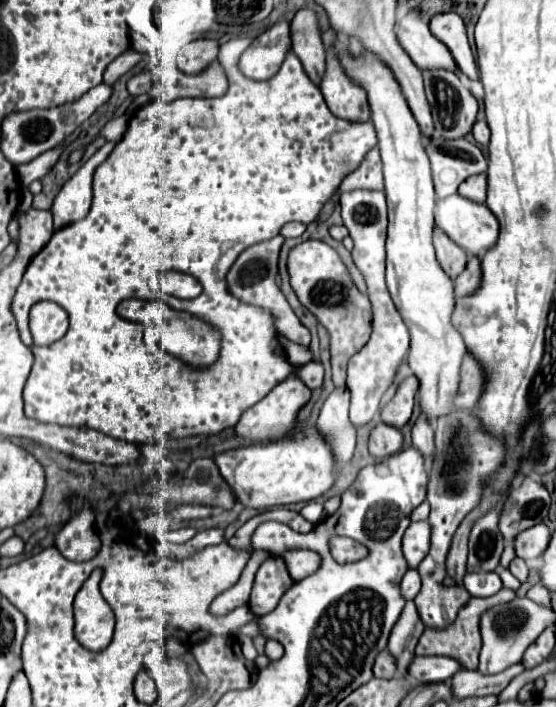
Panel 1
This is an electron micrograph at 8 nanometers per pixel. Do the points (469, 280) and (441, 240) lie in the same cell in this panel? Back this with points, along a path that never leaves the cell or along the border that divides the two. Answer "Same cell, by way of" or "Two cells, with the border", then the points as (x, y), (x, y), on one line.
Two cells, with the border (454, 281), (460, 273), (464, 272), (465, 266), (468, 262), (468, 255)

